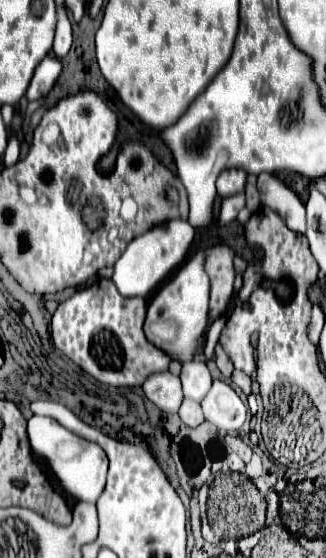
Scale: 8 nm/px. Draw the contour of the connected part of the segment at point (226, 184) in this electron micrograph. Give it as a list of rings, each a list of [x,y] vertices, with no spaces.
[[[228,169],[222,171],[222,175],[216,181],[216,189],[220,197],[230,197],[236,193],[242,193],[246,185],[246,171],[242,169]]]

